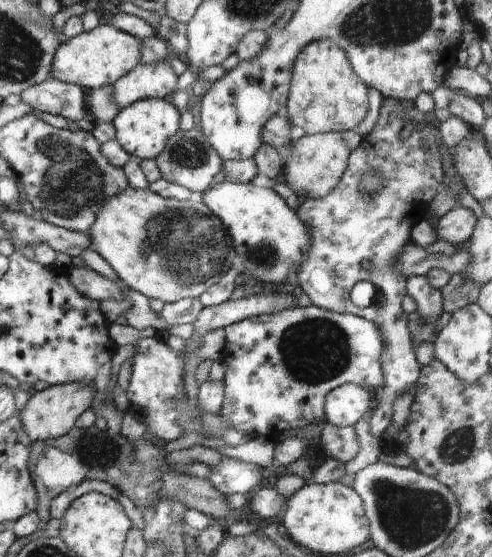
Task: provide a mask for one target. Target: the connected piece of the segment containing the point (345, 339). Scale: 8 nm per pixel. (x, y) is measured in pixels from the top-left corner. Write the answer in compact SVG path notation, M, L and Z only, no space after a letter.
M311 304L247 318L228 325L224 332L226 336L218 354L226 367L222 379L222 413L233 428L245 432L251 439L263 436L278 442L283 431L319 424L323 425L321 444L329 457L345 464L359 453L354 426L337 427L325 421L324 401L326 395L341 384L355 384L370 390L384 386L380 357L385 342L378 326L361 316L332 312Z

